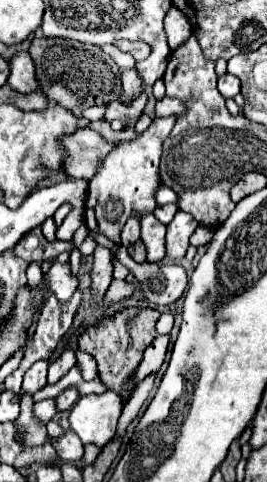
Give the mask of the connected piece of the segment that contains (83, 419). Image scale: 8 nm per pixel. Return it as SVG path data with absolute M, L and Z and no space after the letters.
M104 391L102 395L80 397L70 411L70 429L80 437L84 445L104 447L116 433L116 423L122 411L122 399L116 391Z

